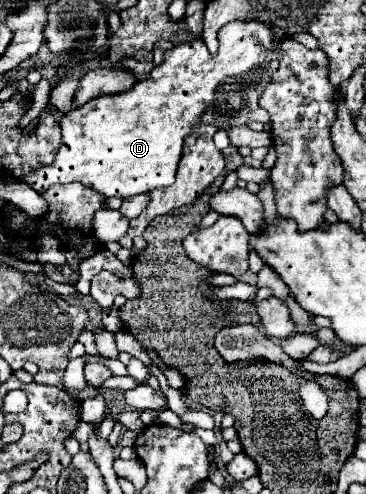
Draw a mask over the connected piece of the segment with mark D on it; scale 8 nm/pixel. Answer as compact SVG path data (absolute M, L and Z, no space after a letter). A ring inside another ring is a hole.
M229 22L219 30L219 54L211 56L207 46L201 40L191 40L179 44L165 52L165 60L161 66L155 66L149 78L139 80L131 90L99 96L97 100L89 100L85 106L69 110L61 126L61 148L55 156L55 162L39 168L37 172L29 172L23 182L27 182L39 194L45 192L53 184L81 182L87 188L97 190L103 196L131 198L137 194L151 192L159 186L169 186L175 182L177 164L183 152L183 140L195 124L213 124L221 130L229 126L247 126L249 120L269 122L269 114L259 108L257 100L263 94L265 86L271 82L271 76L279 68L279 44L275 38L275 26L269 28L261 22Z

